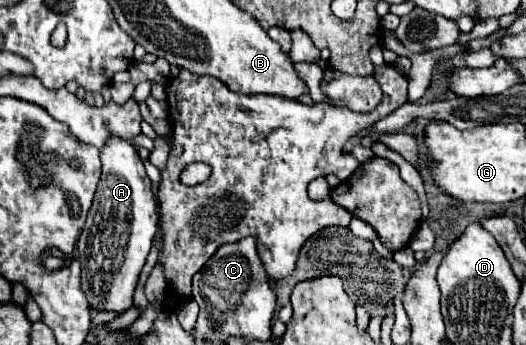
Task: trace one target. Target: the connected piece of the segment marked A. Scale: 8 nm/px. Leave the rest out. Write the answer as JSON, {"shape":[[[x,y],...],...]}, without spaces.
{"shape":[[[109,138],[99,150],[103,174],[77,240],[81,260],[81,288],[93,312],[123,314],[133,306],[133,290],[157,232],[157,200],[153,184],[133,144]]]}

